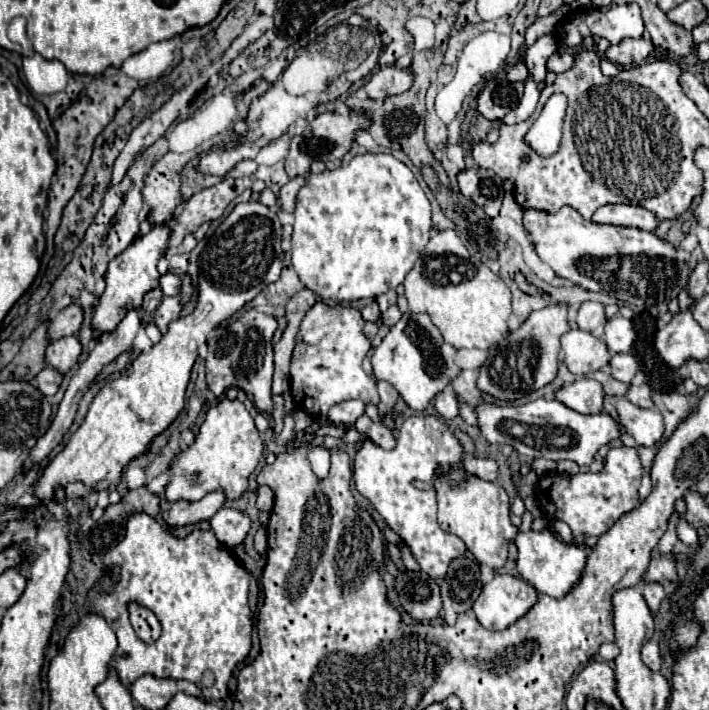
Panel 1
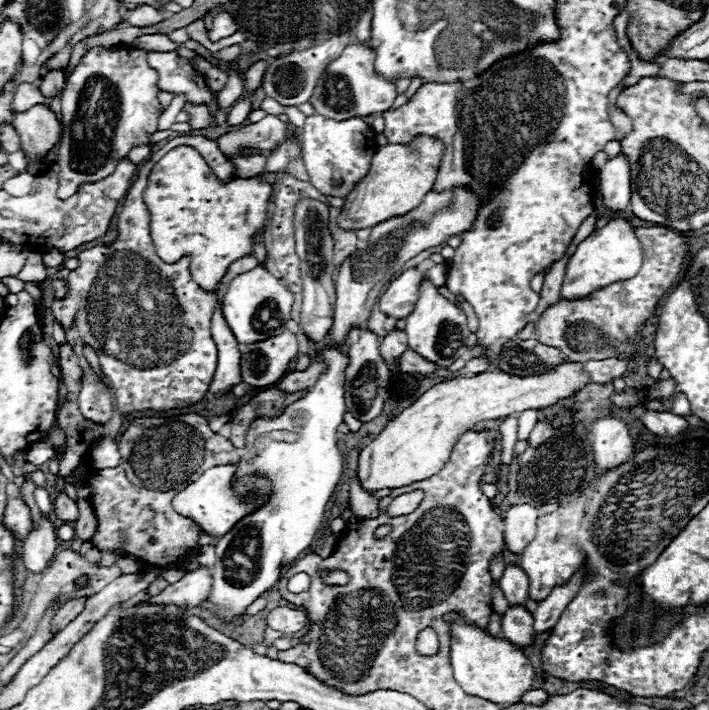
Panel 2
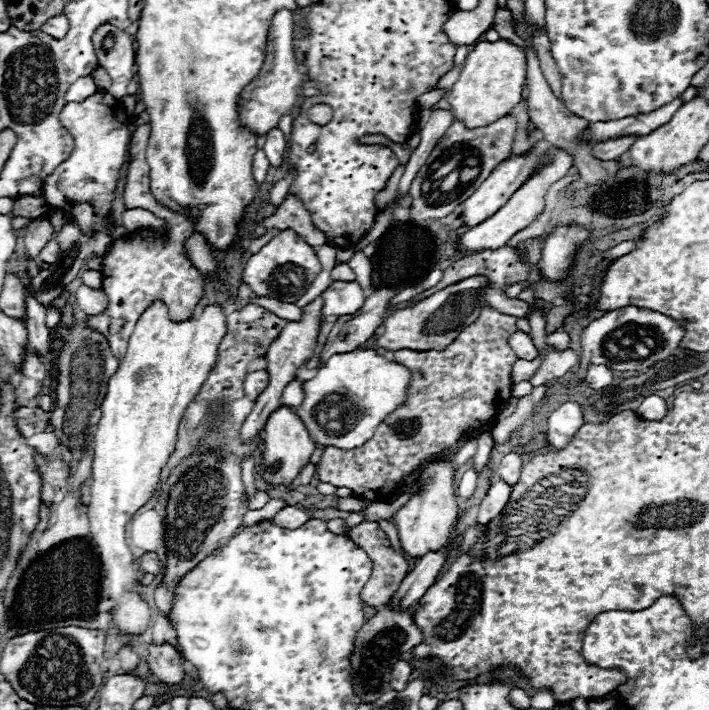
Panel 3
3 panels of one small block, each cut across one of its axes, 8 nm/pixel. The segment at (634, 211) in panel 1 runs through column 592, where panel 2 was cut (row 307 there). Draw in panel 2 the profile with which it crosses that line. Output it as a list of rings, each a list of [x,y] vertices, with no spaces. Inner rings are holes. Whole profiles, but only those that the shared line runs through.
[[[218,300],[218,306],[216,306],[214,314],[212,314],[212,338],[216,340],[216,348],[218,348],[218,366],[216,366],[212,384],[210,384],[212,394],[228,392],[230,386],[242,382],[238,340],[232,334],[232,330],[228,328],[220,306],[222,304]]]

